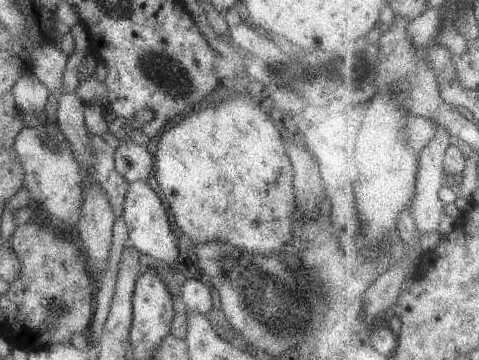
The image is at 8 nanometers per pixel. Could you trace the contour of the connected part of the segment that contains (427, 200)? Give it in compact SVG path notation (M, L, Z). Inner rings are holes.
M436 122L437 136L430 141L430 143L420 152L418 182L416 183L416 198L412 203L410 211L416 220L416 225L420 233L438 232L442 218L445 216L444 206L439 198L439 190L445 185L444 162L447 149L452 145L451 131L445 128L442 123Z

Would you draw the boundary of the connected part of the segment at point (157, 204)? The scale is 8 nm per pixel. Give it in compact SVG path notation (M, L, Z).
M146 181L128 183L122 205L121 215L126 224L129 246L140 254L148 254L151 258L161 260L175 268L178 238L171 232L167 216L165 216L165 208L158 194L146 184Z

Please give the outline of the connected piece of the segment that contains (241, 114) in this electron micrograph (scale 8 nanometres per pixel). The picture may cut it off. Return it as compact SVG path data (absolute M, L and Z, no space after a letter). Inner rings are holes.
M246 90L245 92L240 92L239 95L228 96L226 99L222 98L219 102L214 102L214 104L206 104L206 106L203 106L198 111L191 111L190 116L179 120L177 126L171 126L171 128L160 134L154 153L156 158L156 182L160 187L159 190L162 197L165 198L165 202L169 206L169 210L171 210L171 214L173 214L173 220L178 226L178 230L183 232L193 245L209 241L221 241L250 255L258 255L259 257L268 257L269 254L271 254L270 257L285 256L281 252L276 254L275 248L283 248L291 240L291 234L295 231L293 224L296 223L296 204L293 188L291 188L293 170L291 170L291 164L289 164L287 154L285 154L285 139L280 134L279 118L273 118L272 115L267 118L267 112L263 109L263 106L254 103L250 98L251 95Z

